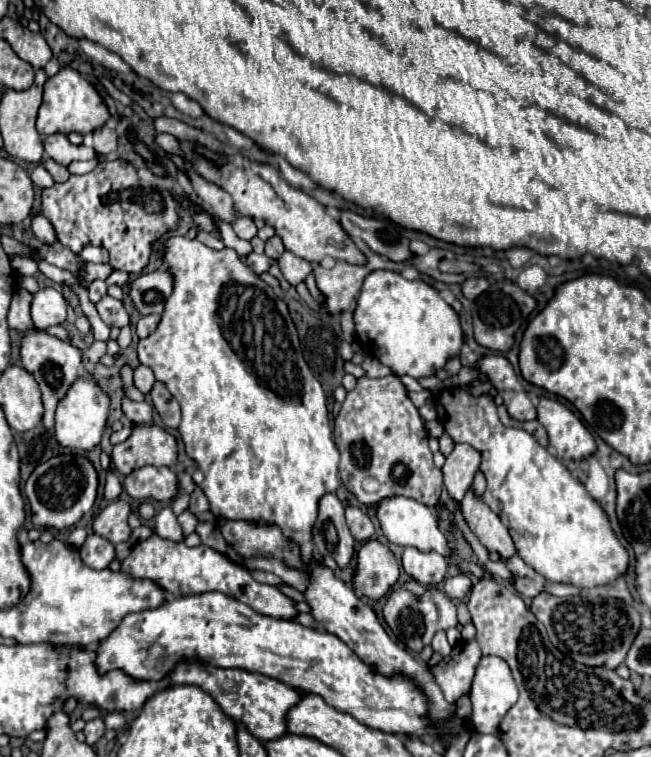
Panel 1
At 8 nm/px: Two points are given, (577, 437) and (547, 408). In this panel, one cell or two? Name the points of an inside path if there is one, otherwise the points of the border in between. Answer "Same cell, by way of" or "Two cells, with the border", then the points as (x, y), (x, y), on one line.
Same cell, by way of (565, 432)

